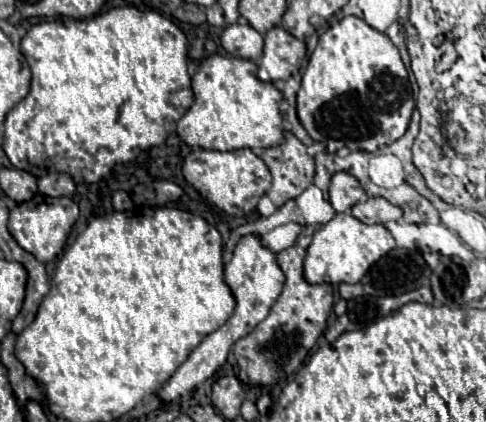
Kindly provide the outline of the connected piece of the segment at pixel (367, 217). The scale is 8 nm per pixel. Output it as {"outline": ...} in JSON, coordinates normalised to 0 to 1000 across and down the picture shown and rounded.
{"outline":[[[774,467],[774,472],[753,472],[753,476],[733,481],[724,491],[724,509],[733,519],[741,519],[745,528],[765,533],[765,528],[794,528],[794,524],[807,524],[807,519],[823,519],[827,495],[798,481],[786,467]]]}

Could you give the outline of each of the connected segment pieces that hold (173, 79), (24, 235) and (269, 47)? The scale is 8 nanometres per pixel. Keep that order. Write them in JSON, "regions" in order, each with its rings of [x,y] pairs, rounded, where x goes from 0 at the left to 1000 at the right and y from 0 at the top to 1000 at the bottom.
{"regions":[[[[235,17],[222,31],[185,40],[185,45],[111,45],[111,50],[91,50],[70,59],[41,102],[45,130],[53,135],[62,168],[66,168],[66,197],[62,197],[62,220],[33,249],[37,263],[45,268],[45,282],[53,291],[53,301],[66,310],[66,320],[82,325],[86,344],[95,348],[103,382],[111,391],[115,405],[132,405],[144,410],[148,424],[156,434],[202,434],[206,424],[218,424],[230,410],[230,396],[243,386],[263,386],[272,377],[280,377],[292,358],[317,348],[317,344],[333,344],[342,320],[346,320],[346,301],[350,291],[362,291],[395,249],[399,225],[395,206],[391,206],[391,178],[383,168],[383,130],[387,130],[387,97],[379,88],[379,78],[342,40],[333,40],[321,26],[288,26],[280,17]]],[[[74,462],[62,476],[41,481],[21,500],[16,547],[25,552],[29,571],[45,590],[66,600],[82,623],[99,623],[128,595],[136,562],[156,519],[160,519],[160,486],[148,472],[136,472],[136,467],[103,472],[91,462]]],[[[560,64],[543,88],[543,130],[531,154],[531,182],[539,192],[593,192],[613,173],[621,140],[630,135],[630,107],[588,78],[580,64]]]]}

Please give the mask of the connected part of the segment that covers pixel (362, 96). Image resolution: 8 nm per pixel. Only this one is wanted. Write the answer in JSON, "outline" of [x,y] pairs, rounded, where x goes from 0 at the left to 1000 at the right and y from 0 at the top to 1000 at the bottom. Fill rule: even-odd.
{"outline":[[[737,40],[691,50],[658,83],[638,130],[609,230],[609,263],[642,334],[667,339],[679,363],[700,348],[770,363],[786,344],[811,339],[835,315],[852,263],[840,173],[815,107]]]}

